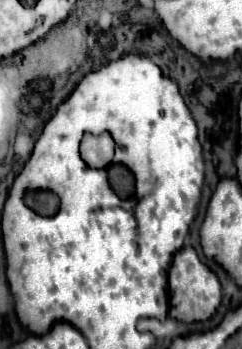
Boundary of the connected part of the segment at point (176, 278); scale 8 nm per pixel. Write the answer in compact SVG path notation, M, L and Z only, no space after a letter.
M185 245L179 249L171 261L171 267L167 271L167 295L169 295L169 315L177 321L191 323L191 321L203 321L211 317L221 303L221 283L217 275L207 269L193 247Z

